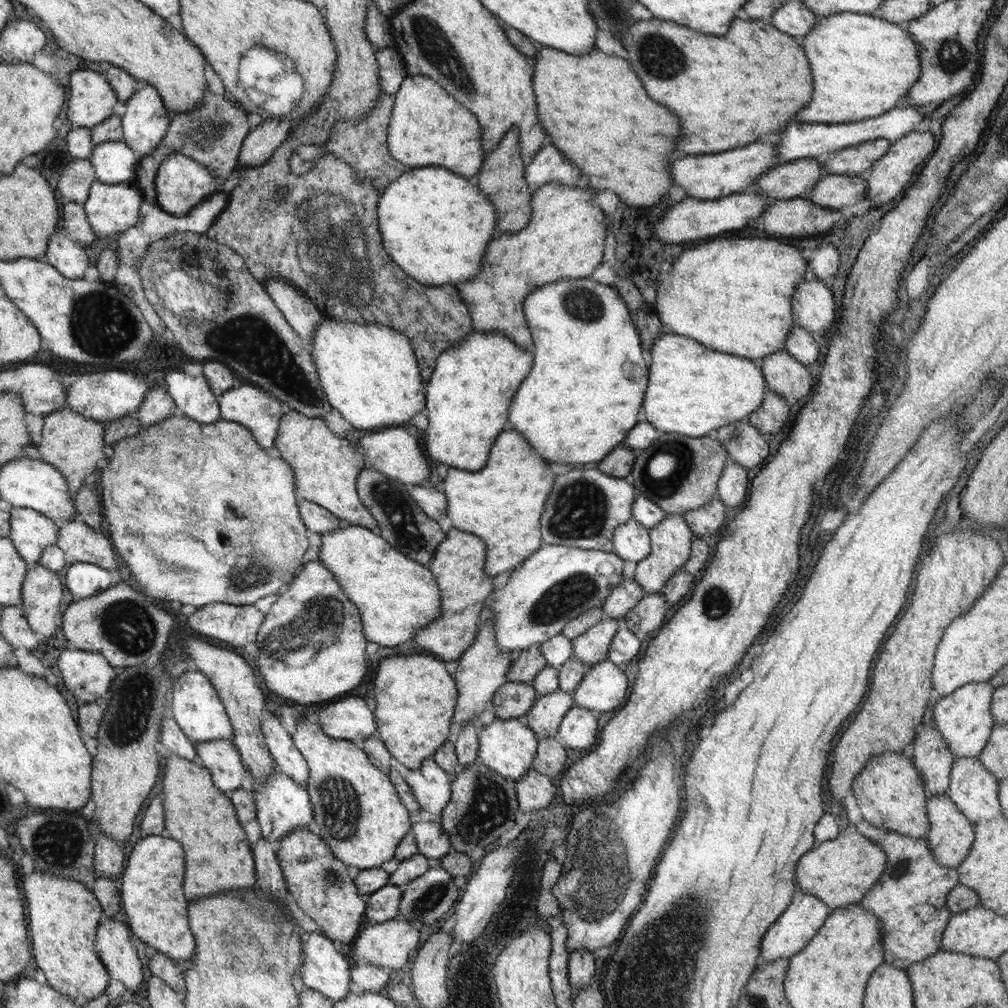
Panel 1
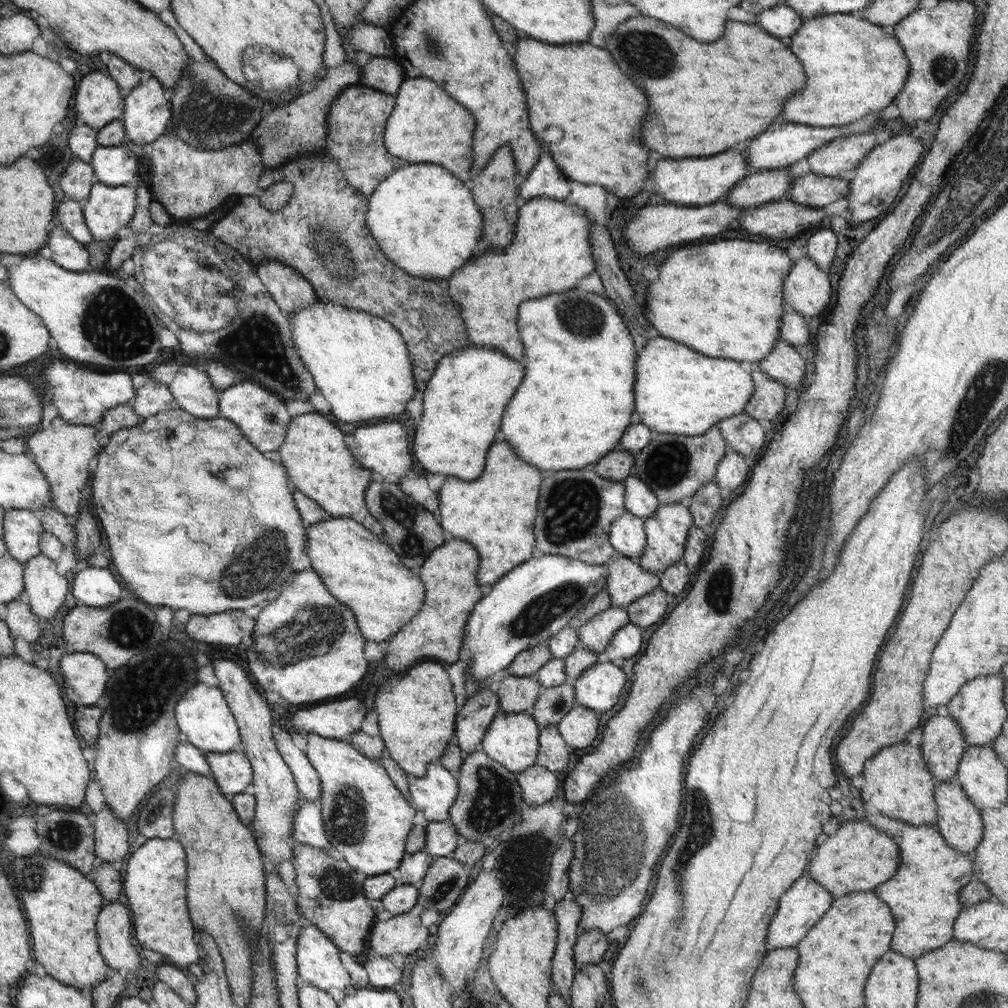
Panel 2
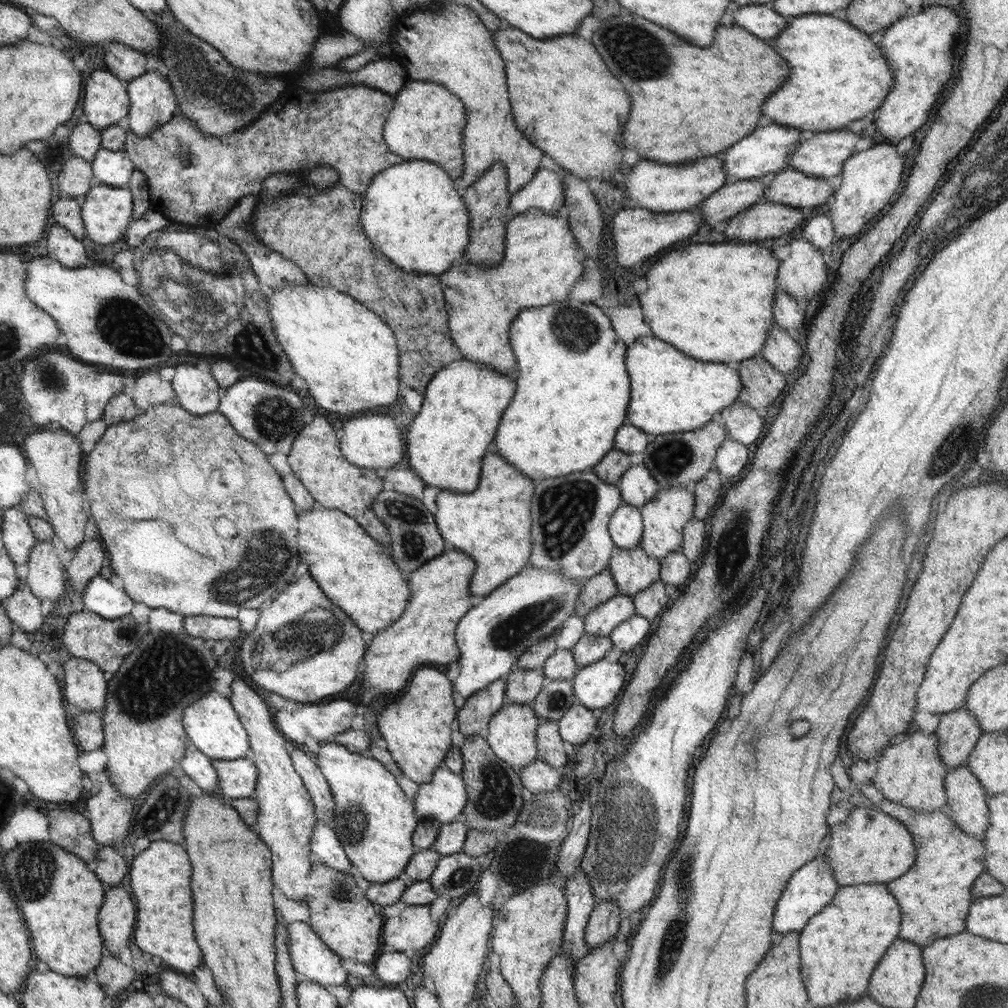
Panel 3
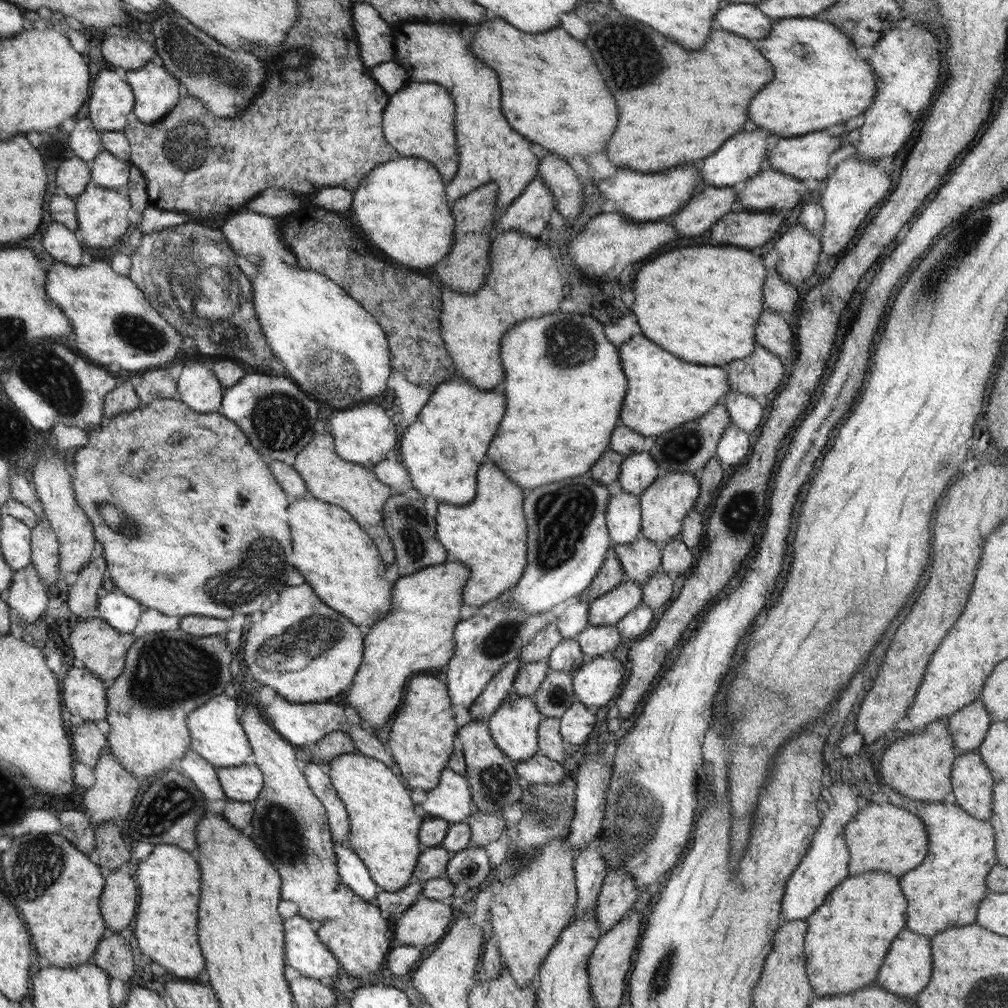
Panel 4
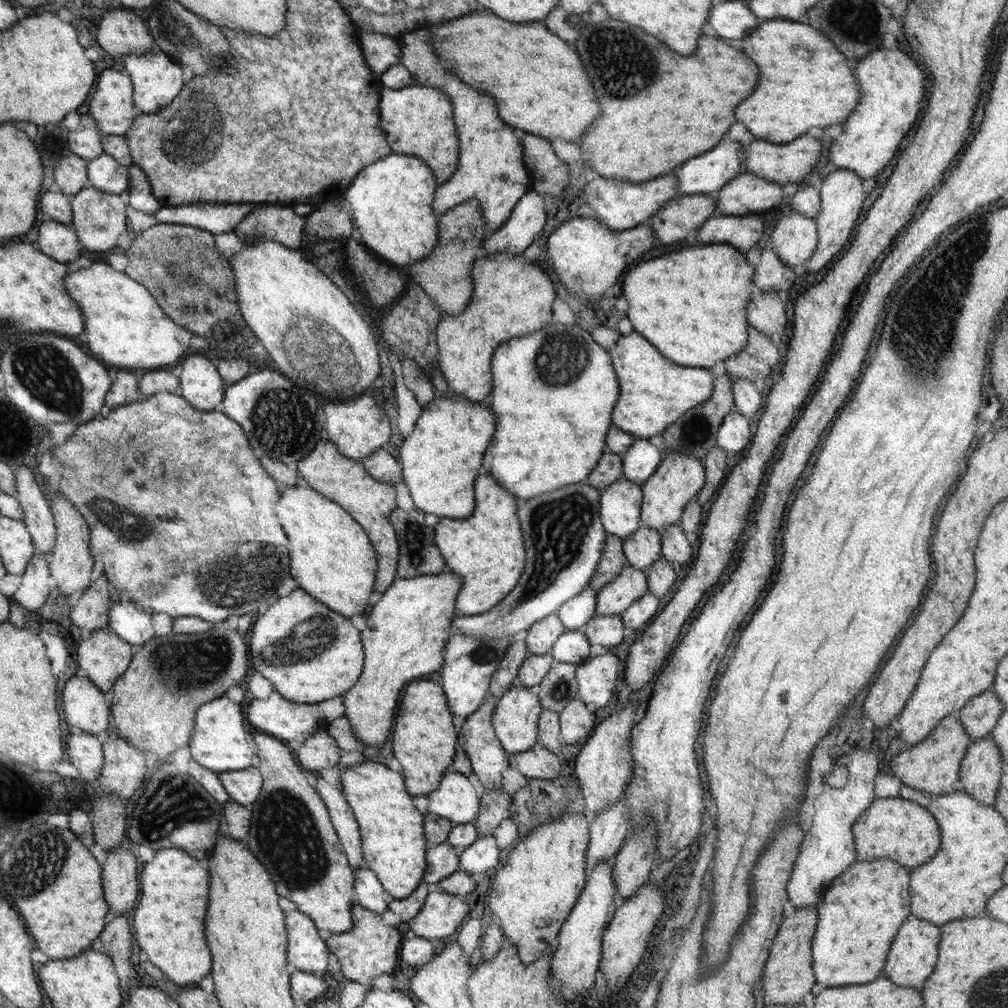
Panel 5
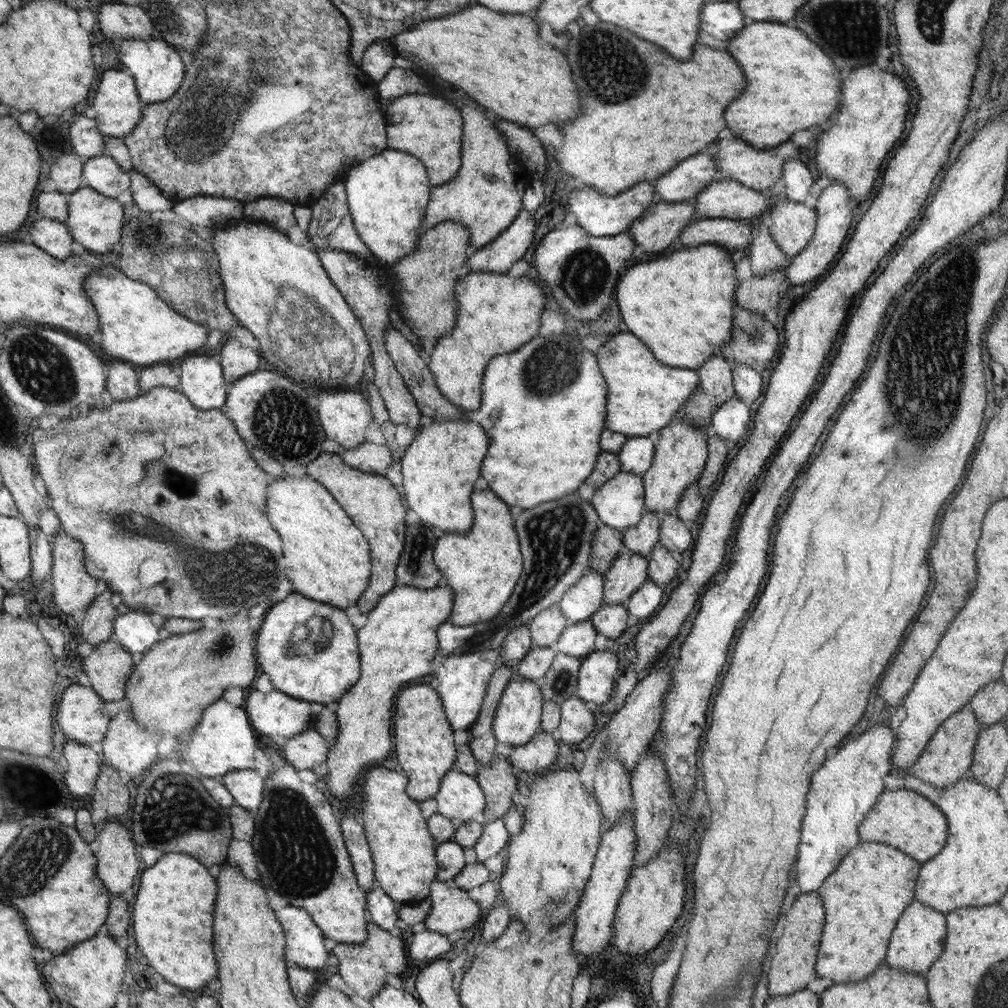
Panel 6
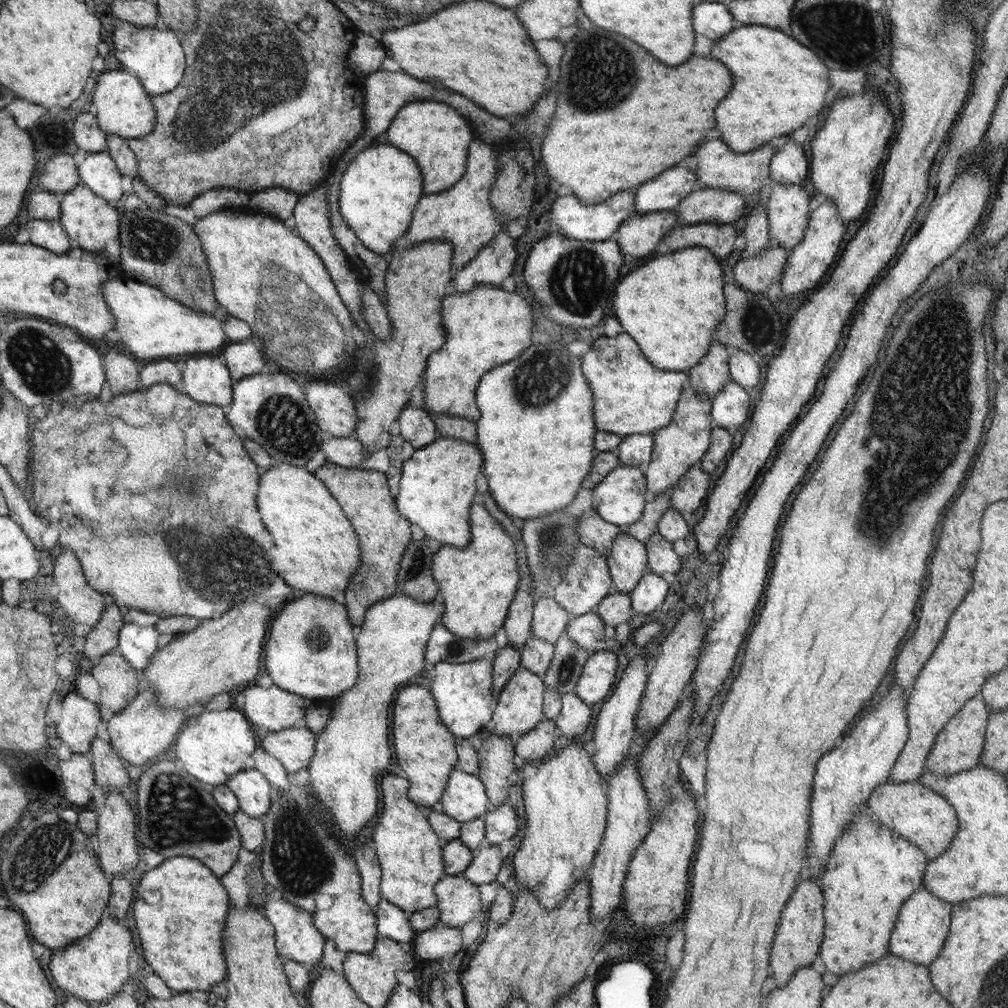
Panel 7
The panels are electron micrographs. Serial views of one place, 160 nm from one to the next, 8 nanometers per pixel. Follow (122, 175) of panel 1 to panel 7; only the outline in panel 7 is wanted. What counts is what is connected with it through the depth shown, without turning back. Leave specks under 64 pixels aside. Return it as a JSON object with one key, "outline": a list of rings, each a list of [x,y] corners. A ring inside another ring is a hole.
{"outline":[[[89,152],[77,169],[82,185],[91,188],[98,196],[105,197],[110,202],[120,202],[124,194],[122,176],[108,152]]]}

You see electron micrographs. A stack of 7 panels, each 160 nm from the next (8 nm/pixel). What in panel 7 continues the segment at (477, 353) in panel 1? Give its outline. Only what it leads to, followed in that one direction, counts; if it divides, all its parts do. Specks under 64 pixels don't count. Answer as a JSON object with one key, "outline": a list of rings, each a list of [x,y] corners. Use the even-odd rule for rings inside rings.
{"outline":[[[436,437],[425,447],[415,449],[402,466],[399,493],[395,496],[400,514],[411,524],[418,524],[428,539],[439,540],[443,545],[466,548],[471,539],[469,510],[476,496],[476,478],[484,462],[481,449],[475,444],[452,437]]]}

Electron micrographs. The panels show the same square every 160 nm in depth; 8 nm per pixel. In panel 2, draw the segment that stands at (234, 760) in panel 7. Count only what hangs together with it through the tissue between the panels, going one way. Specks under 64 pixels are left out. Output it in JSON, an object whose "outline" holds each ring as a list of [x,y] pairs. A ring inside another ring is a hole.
{"outline":[[[196,684],[181,696],[176,707],[177,723],[184,739],[204,752],[230,752],[242,750],[240,726],[229,708],[228,701],[220,687]]]}

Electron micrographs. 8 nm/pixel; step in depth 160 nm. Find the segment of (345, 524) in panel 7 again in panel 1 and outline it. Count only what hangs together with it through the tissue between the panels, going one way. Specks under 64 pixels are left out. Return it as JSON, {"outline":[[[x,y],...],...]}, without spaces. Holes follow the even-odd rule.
{"outline":[[[302,499],[300,507],[311,532],[321,534],[319,560],[334,573],[346,596],[362,612],[370,642],[382,647],[400,646],[441,615],[440,591],[427,566],[409,559],[369,528],[358,524],[342,528],[342,520],[318,504]]]}

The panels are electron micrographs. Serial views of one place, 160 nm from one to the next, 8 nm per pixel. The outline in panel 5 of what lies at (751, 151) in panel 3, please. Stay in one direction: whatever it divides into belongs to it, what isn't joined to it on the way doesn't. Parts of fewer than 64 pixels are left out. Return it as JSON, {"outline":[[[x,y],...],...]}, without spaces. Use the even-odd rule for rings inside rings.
{"outline":[[[724,140],[708,154],[688,160],[678,170],[680,194],[713,194],[743,171],[742,150],[738,140]]]}

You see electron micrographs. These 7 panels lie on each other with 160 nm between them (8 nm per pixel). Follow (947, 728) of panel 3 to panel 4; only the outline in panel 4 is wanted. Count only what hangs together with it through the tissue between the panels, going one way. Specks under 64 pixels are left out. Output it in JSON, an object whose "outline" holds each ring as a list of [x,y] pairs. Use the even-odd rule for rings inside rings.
{"outline":[[[978,698],[950,715],[947,727],[952,735],[954,748],[962,754],[977,749],[992,724],[990,713]]]}

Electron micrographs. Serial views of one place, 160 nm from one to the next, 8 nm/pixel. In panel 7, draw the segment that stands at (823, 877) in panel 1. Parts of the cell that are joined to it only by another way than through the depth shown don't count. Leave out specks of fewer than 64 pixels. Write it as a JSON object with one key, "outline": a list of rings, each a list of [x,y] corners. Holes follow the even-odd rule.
{"outline":[[[888,782],[877,786],[868,797],[867,808],[878,818],[877,822],[905,838],[928,858],[940,856],[952,843],[958,832],[959,820],[949,802],[931,788],[919,782]]]}

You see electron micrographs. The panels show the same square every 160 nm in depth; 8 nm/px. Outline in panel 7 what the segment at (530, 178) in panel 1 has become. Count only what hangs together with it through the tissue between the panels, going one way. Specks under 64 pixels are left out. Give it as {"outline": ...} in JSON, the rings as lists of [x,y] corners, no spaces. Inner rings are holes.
{"outline":[[[500,231],[466,266],[454,271],[458,292],[468,292],[478,285],[500,287],[512,275],[516,260],[516,239],[508,231]]]}

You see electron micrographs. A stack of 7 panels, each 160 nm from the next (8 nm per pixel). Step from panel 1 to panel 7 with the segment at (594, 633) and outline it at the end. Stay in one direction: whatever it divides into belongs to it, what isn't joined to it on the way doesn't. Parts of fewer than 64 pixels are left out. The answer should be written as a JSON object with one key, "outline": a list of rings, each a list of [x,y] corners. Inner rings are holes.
{"outline":[[[628,526],[621,527],[621,530],[606,557],[613,590],[630,593],[644,574],[650,572],[647,548],[627,532]]]}

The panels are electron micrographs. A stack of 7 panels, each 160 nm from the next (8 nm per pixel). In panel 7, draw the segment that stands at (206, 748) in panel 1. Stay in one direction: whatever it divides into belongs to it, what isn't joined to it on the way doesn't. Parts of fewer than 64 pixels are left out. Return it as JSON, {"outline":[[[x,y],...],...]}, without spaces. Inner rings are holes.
{"outline":[[[259,770],[242,771],[232,776],[227,787],[239,800],[239,809],[252,818],[262,818],[270,806],[269,779]]]}

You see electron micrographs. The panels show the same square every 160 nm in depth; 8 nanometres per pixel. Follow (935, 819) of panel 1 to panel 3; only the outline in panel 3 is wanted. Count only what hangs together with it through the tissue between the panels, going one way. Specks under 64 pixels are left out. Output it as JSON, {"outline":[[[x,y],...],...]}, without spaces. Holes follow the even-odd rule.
{"outline":[[[965,764],[952,769],[943,780],[947,801],[946,815],[968,836],[983,838],[990,826],[988,794]]]}

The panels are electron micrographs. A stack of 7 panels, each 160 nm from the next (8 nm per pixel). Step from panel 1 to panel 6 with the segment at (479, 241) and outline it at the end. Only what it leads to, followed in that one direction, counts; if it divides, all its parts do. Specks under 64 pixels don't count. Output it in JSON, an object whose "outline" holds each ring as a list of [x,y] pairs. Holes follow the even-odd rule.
{"outline":[[[386,150],[347,171],[343,183],[357,234],[368,250],[386,265],[394,265],[418,246],[430,200],[428,174],[422,162],[407,152]]]}

